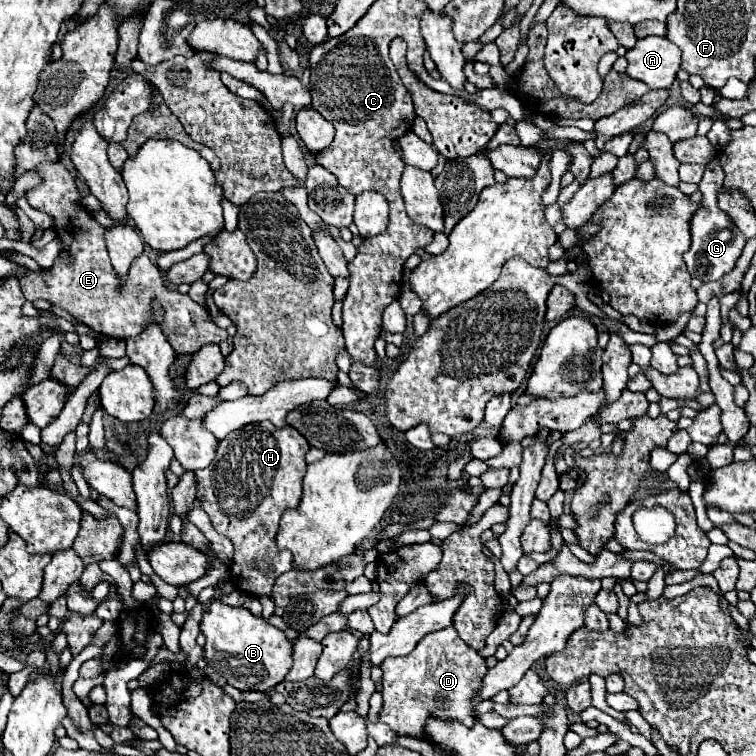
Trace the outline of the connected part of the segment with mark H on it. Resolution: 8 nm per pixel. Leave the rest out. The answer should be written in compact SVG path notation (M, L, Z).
M259 422L259 424L247 424L235 432L231 432L227 438L221 440L221 446L217 450L215 460L195 472L197 480L197 498L201 500L201 508L207 512L211 518L213 528L227 536L233 542L235 556L233 556L233 570L237 576L241 576L241 582L235 582L241 592L251 594L251 596L269 596L271 598L271 588L275 580L287 572L293 570L293 555L289 550L279 550L277 548L277 526L285 510L297 508L301 494L303 494L303 476L305 476L305 454L309 450L307 440L291 428L275 428L271 422Z

